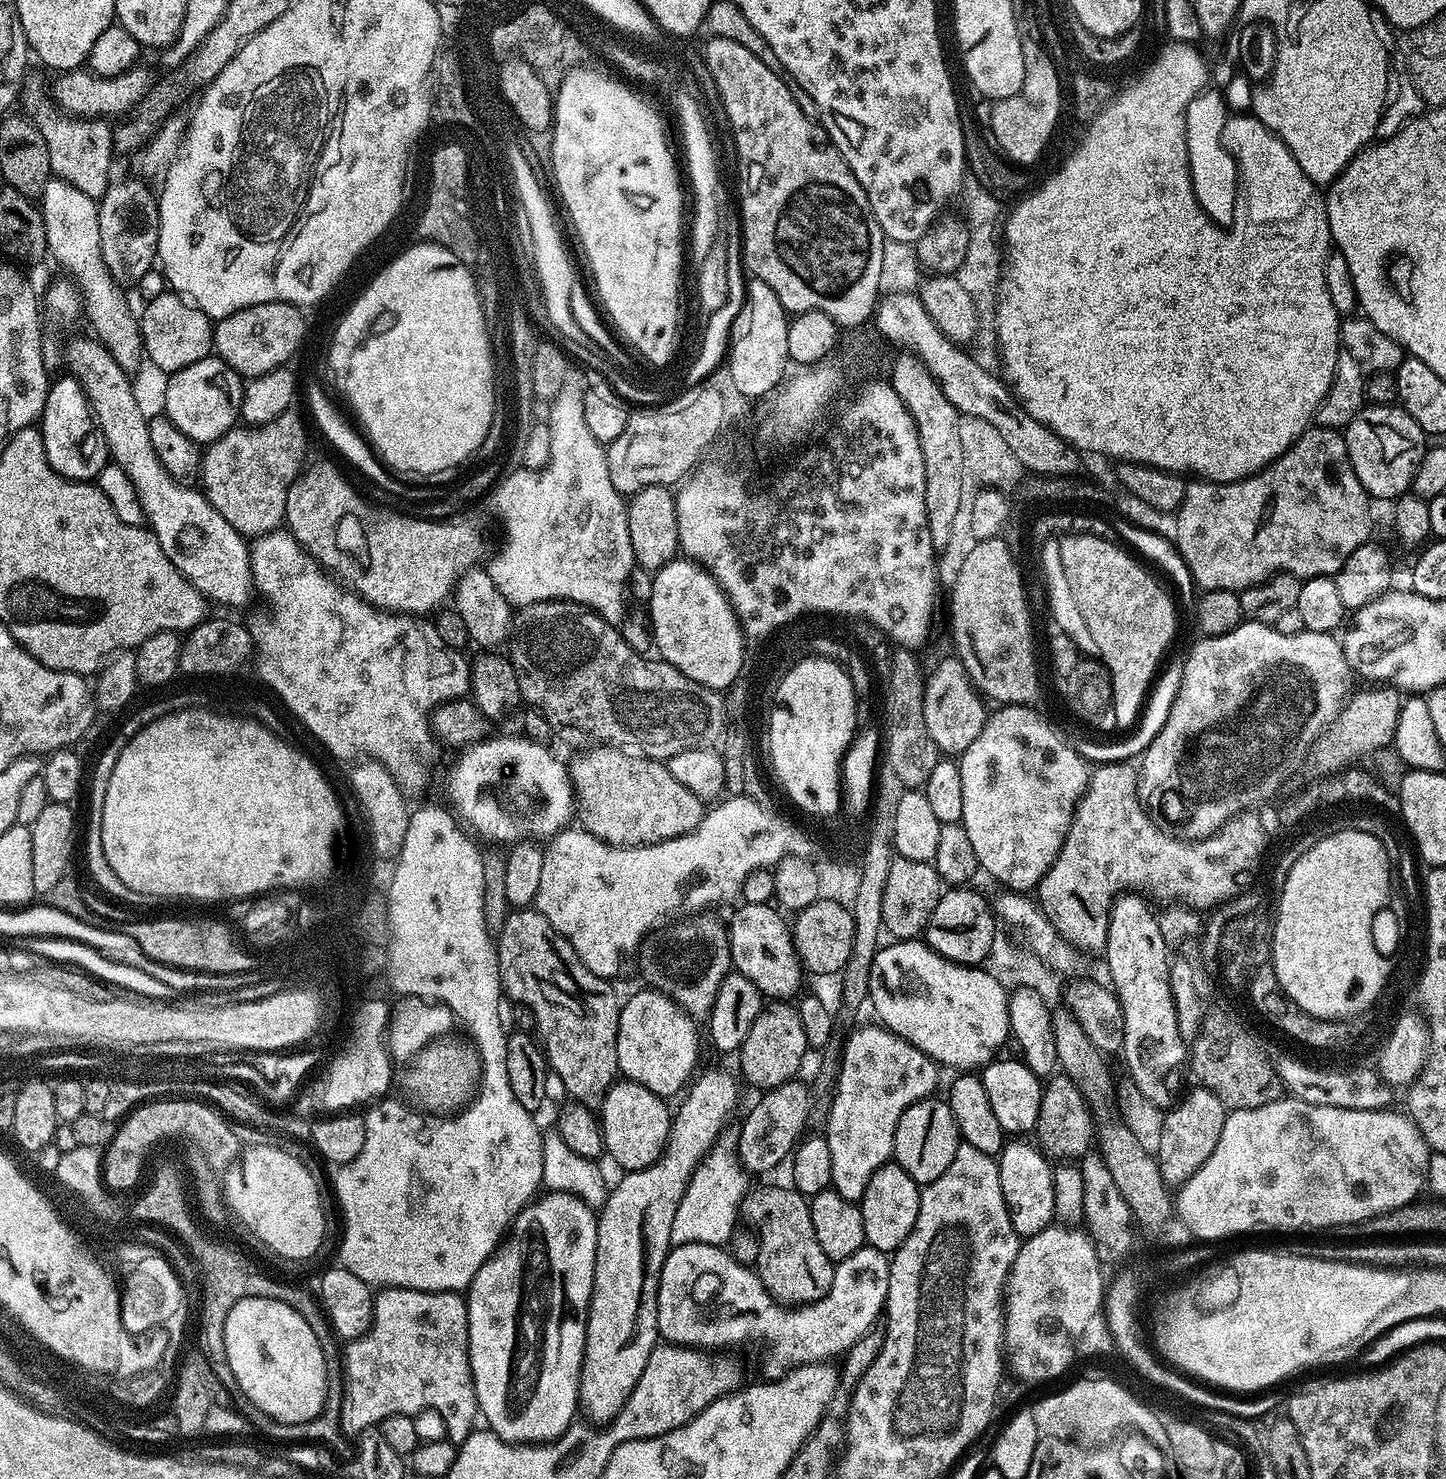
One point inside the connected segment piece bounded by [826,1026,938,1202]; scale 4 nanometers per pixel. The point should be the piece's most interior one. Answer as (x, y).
(881, 1075)

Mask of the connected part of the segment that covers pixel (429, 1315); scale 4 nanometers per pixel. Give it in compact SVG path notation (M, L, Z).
M409 1288L377 1291L372 1306L372 1325L365 1336L347 1341L344 1361L344 1397L340 1425L345 1436L359 1437L368 1428L391 1416L410 1416L433 1408L445 1419L447 1439L459 1446L477 1427L476 1391L468 1361L468 1301L459 1292L423 1292Z

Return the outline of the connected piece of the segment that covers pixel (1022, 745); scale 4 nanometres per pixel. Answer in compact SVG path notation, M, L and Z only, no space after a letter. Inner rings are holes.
M1009 704L997 707L995 709L997 712L993 716L991 713L985 719L982 734L978 734L978 738L974 738L974 742L970 742L968 749L959 753L958 756L960 773L962 774L962 823L967 836L970 838L970 843L974 846L974 854L978 858L980 868L983 871L988 871L998 883L1005 884L1008 887L1005 889L1016 894L1027 893L1029 891L1027 888L1035 889L1043 876L1050 870L1050 866L1058 858L1068 828L1072 824L1072 815L1076 813L1076 806L1084 797L1084 792L1088 788L1088 777L1090 775L1089 761L1087 759L1084 761L1034 709L1035 707L1023 704Z

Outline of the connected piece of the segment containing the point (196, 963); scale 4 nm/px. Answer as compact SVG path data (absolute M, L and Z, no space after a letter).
M176 918L140 920L123 925L122 930L135 947L143 950L154 961L188 971L214 973L242 973L253 971L257 965L254 957L246 954L236 944L231 932L218 922L188 922Z

